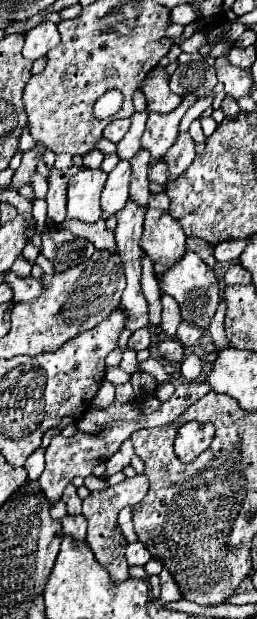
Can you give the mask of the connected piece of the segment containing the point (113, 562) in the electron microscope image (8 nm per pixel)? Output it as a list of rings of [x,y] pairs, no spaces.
[[[134,475],[134,477],[128,477],[114,487],[108,487],[106,491],[90,493],[88,499],[84,499],[84,503],[82,503],[82,515],[88,519],[86,543],[92,549],[98,563],[110,571],[110,577],[114,583],[122,583],[128,579],[128,563],[124,557],[126,539],[124,539],[124,535],[118,527],[118,521],[116,521],[118,511],[126,505],[136,505],[146,493],[148,493],[148,479],[144,475]]]

